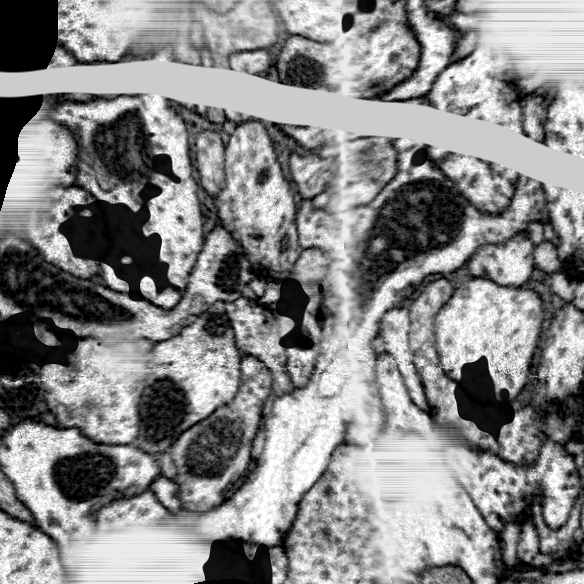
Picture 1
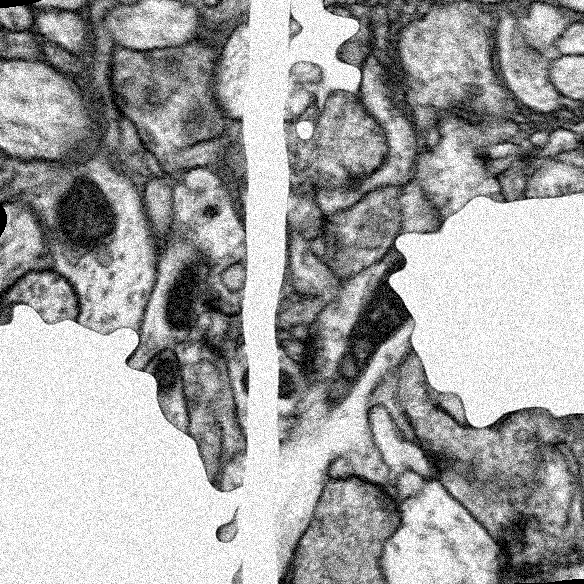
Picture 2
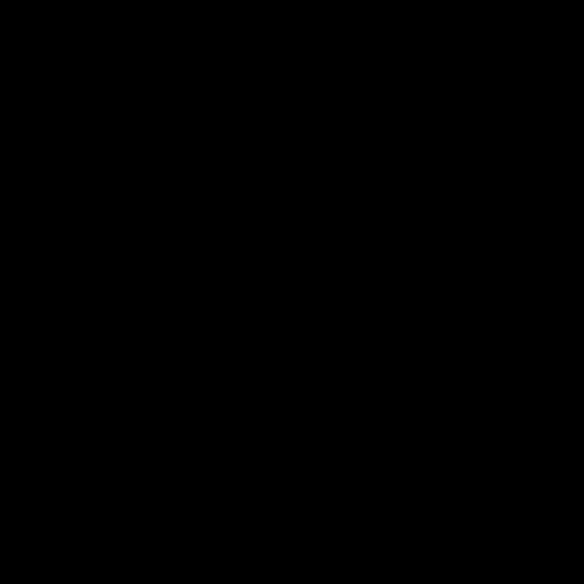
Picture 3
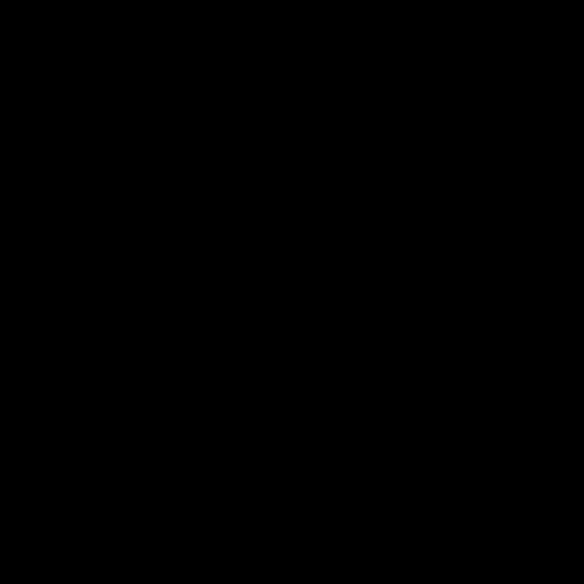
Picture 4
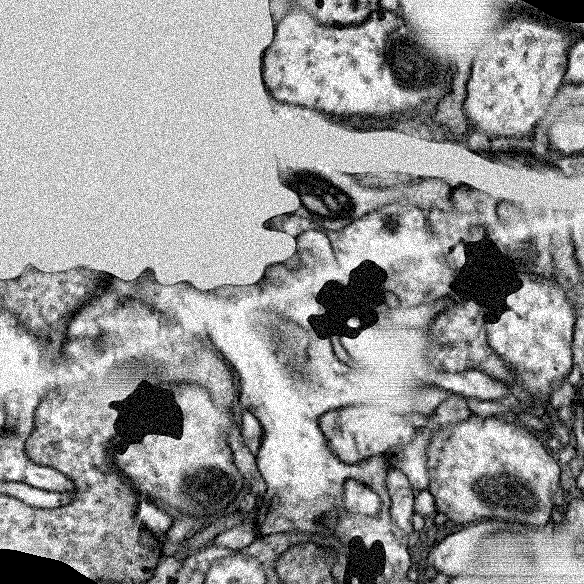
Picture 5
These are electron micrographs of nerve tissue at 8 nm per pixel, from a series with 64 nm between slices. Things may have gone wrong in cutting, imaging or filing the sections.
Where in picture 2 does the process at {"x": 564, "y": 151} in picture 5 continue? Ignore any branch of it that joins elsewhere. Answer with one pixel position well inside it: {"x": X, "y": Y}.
{"x": 62, "y": 27}

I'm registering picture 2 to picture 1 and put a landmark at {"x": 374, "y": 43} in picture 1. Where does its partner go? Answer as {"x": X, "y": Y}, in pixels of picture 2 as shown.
{"x": 344, "y": 127}

